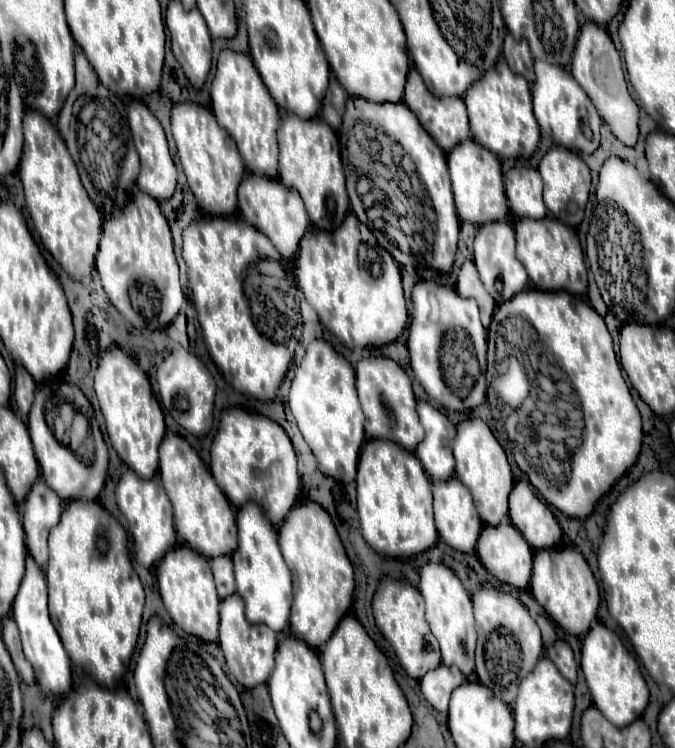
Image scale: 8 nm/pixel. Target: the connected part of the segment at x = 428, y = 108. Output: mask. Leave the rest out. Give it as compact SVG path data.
M415 68L409 70L407 74L407 84L405 84L405 96L403 102L419 116L419 122L423 124L423 128L435 138L435 142L449 152L453 146L457 146L459 142L469 138L469 124L467 124L467 108L463 104L463 100L459 96L431 96L431 92L427 92L423 78L419 76L419 72L415 72Z

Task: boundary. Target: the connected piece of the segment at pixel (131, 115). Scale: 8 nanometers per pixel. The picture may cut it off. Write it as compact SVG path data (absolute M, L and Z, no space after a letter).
M129 98L127 118L129 118L135 148L137 148L139 158L141 158L141 172L137 176L137 186L143 192L151 194L153 198L165 200L175 192L175 186L177 186L177 168L175 168L175 162L171 158L171 150L169 150L169 144L167 144L167 138L165 138L165 130L159 124L159 120L153 116L153 112L147 108L147 104L141 102L141 100Z

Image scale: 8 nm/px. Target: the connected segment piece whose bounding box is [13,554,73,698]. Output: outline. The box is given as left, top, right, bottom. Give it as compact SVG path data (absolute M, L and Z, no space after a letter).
M27 554L27 572L21 582L21 588L15 596L13 602L13 616L17 620L19 632L21 632L21 642L23 642L23 652L27 660L33 664L37 684L43 688L43 692L53 694L55 698L65 696L71 688L71 660L63 648L63 642L59 640L59 634L55 632L55 626L51 624L49 612L47 612L47 578L45 572L35 564L35 558Z

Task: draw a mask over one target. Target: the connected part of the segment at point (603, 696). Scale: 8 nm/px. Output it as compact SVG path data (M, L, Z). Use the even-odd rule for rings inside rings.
M595 622L591 632L583 638L583 656L581 656L581 670L585 674L587 686L593 696L593 704L611 720L615 726L623 728L637 720L647 702L649 702L649 688L645 678L639 670L635 656L627 650L621 636L607 628L603 622Z

